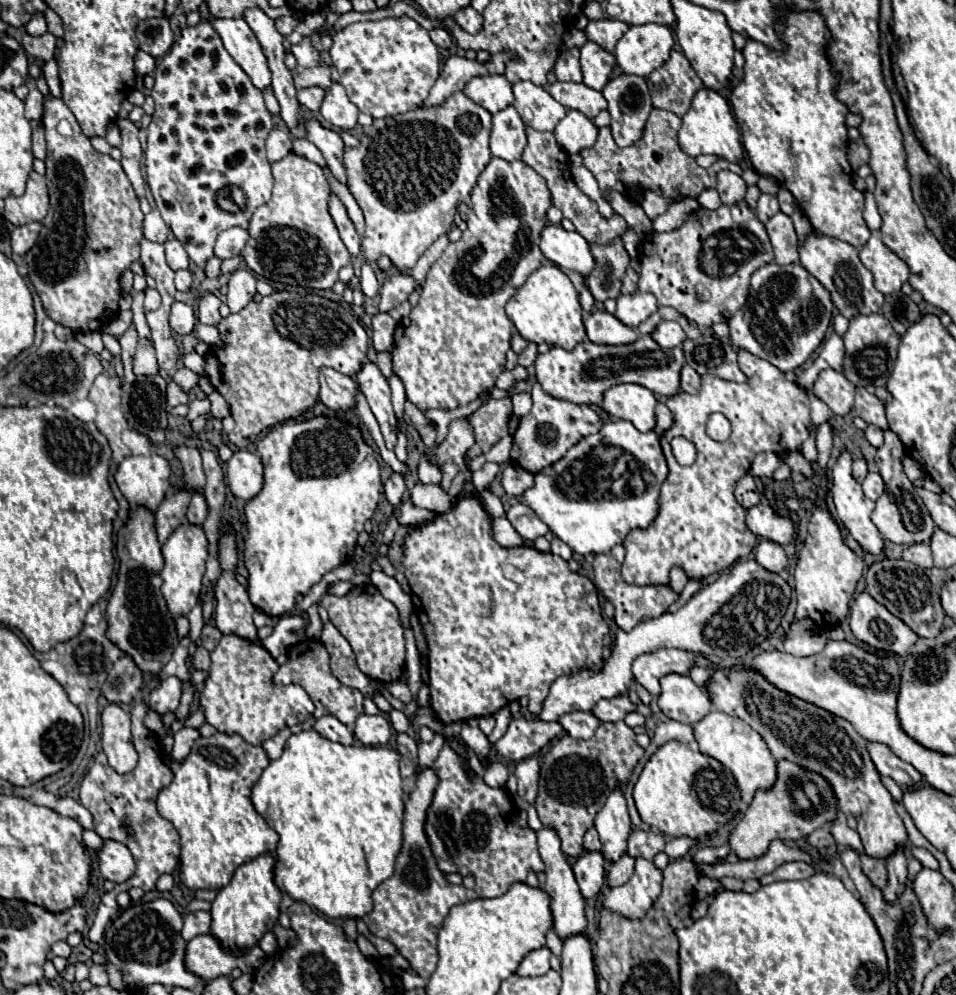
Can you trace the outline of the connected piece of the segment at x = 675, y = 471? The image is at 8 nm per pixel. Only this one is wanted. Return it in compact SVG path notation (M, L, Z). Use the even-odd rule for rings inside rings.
M739 349L737 352L738 362L746 365L748 382L736 384L728 380L720 380L718 376L702 376L702 388L698 394L690 396L686 392L678 392L666 400L666 406L672 412L672 426L660 436L660 446L664 452L664 458L668 462L668 478L662 484L660 490L660 508L658 516L646 530L632 530L624 538L622 546L626 548L626 558L622 564L622 578L628 584L636 586L646 586L646 584L668 584L670 582L670 570L682 568L690 580L704 580L712 574L722 572L724 568L732 566L740 558L748 556L756 544L756 536L748 530L744 518L746 510L736 502L734 498L734 486L736 482L748 474L750 464L758 452L774 452L780 458L786 458L786 454L796 452L802 448L802 442L808 440L812 422L810 422L810 406L808 406L808 396L806 390L800 388L796 382L786 380L784 372L780 372L776 366L770 362L752 356L750 352ZM712 412L722 412L730 424L732 424L732 434L726 442L716 442L706 434L706 422ZM674 436L684 436L690 442L696 444L698 448L698 458L692 466L680 466L670 450L670 440Z

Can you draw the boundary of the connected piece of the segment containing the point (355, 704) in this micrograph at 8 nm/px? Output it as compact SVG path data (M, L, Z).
M302 640L300 644L292 646L288 650L288 660L286 664L282 664L278 668L278 672L274 674L272 682L274 684L298 684L302 686L310 698L314 700L316 704L316 712L314 712L314 718L320 718L320 716L326 716L326 714L334 714L340 722L344 722L346 726L352 726L354 720L364 712L364 706L362 706L362 700L364 696L358 692L358 690L350 690L346 686L342 686L330 672L330 666L328 666L328 652L324 648L324 644L320 644L320 640Z

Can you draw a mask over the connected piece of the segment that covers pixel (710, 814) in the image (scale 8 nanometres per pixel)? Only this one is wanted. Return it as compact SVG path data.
M676 740L664 744L648 760L634 784L632 796L642 822L670 838L702 838L716 832L722 824L736 818L740 804L740 790L732 772L718 760L702 752L694 752Z

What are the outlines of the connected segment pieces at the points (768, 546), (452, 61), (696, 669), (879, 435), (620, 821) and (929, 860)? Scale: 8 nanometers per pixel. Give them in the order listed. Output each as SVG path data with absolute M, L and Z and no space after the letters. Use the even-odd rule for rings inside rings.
M762 540L758 542L756 546L756 552L754 552L754 558L760 566L764 566L766 570L770 572L782 572L788 564L788 558L786 558L786 552L780 544L772 542L772 540Z
M500 52L496 56L492 56L486 62L478 62L478 60L468 60L462 56L450 56L444 62L444 68L436 80L436 84L432 86L432 92L428 96L428 100L424 102L424 106L438 106L442 104L448 96L452 96L458 90L464 90L466 82L474 76L494 76L494 74L504 74L504 68L508 64L508 60L514 60L516 56L512 52Z
M692 666L692 668L688 670L688 674L690 674L690 678L692 678L698 686L704 686L704 684L708 682L708 678L710 678L710 670L708 670L708 668L700 668L700 666Z
M870 424L864 434L866 434L866 440L868 440L872 446L876 446L876 448L882 446L882 442L884 442L884 432L882 432L880 428L876 428L876 426Z
M620 790L612 792L604 808L596 816L596 830L602 842L602 854L606 860L616 862L626 852L626 840L632 832L626 800Z
M912 846L910 848L910 852L912 852L912 856L924 866L924 868L932 868L932 870L938 870L938 860L928 852L928 850L924 850L924 848L916 848L916 846Z

